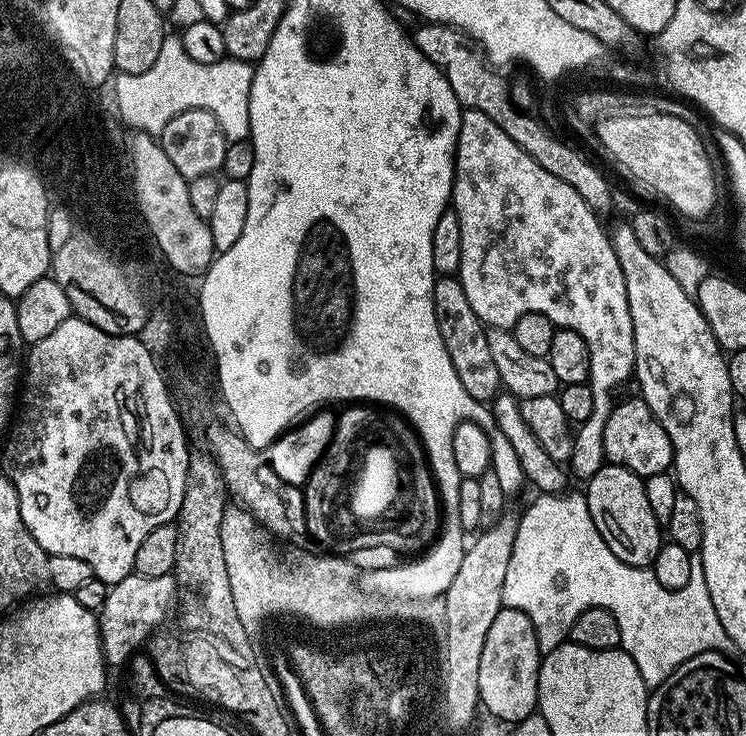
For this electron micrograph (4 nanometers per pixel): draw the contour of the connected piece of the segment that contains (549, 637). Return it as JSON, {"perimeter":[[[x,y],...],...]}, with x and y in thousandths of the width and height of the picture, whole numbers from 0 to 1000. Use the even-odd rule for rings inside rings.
{"perimeter":[[[765,668],[720,673],[720,679],[704,693],[702,702],[696,702],[684,769],[678,769],[678,785],[673,796],[674,825],[700,829],[706,834],[716,851],[725,887],[741,886],[749,875],[757,874],[769,841],[767,821],[811,826],[823,834],[823,840],[828,840],[831,880],[842,886],[845,894],[850,894],[850,905],[855,905],[855,916],[861,916],[870,938],[881,935],[909,905],[914,905],[914,899],[942,886],[977,879],[973,856],[968,856],[957,818],[952,818],[952,802],[946,802],[941,758],[936,753],[929,754],[925,764],[925,791],[920,798],[908,804],[893,802],[877,785],[873,770],[845,769],[823,754],[818,742],[812,742],[807,726],[802,726],[796,704],[791,704],[787,673],[777,670],[776,674]]]}

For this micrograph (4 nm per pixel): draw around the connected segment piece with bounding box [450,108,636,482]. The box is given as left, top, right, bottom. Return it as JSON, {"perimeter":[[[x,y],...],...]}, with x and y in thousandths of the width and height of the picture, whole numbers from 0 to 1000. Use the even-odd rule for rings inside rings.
{"perimeter":[[[623,147],[617,155],[603,283],[614,291],[614,307],[619,307],[619,356],[614,379],[635,427],[641,427],[650,443],[684,448],[700,427],[732,427],[747,446],[769,448],[769,454],[786,465],[786,476],[791,478],[787,522],[794,526],[794,556],[791,568],[771,583],[764,641],[777,655],[787,655],[812,628],[807,590],[823,553],[820,531],[845,516],[853,497],[850,443],[839,405],[839,383],[816,317],[812,310],[810,315],[806,295],[780,274],[769,253],[753,247],[753,242],[743,242],[737,231],[727,231],[689,188],[673,182],[670,173],[638,147]]]}

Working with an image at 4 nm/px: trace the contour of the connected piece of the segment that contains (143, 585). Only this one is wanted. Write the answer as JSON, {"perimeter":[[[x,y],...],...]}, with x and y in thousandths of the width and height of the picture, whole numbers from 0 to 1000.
{"perimeter":[[[181,780],[164,785],[164,791],[149,795],[145,810],[131,830],[134,844],[134,875],[139,880],[139,895],[146,904],[170,904],[178,890],[186,887],[197,876],[201,865],[216,852],[214,848],[225,837],[225,830],[232,830],[239,815],[239,800],[235,781],[227,780],[217,785],[196,785]]]}

